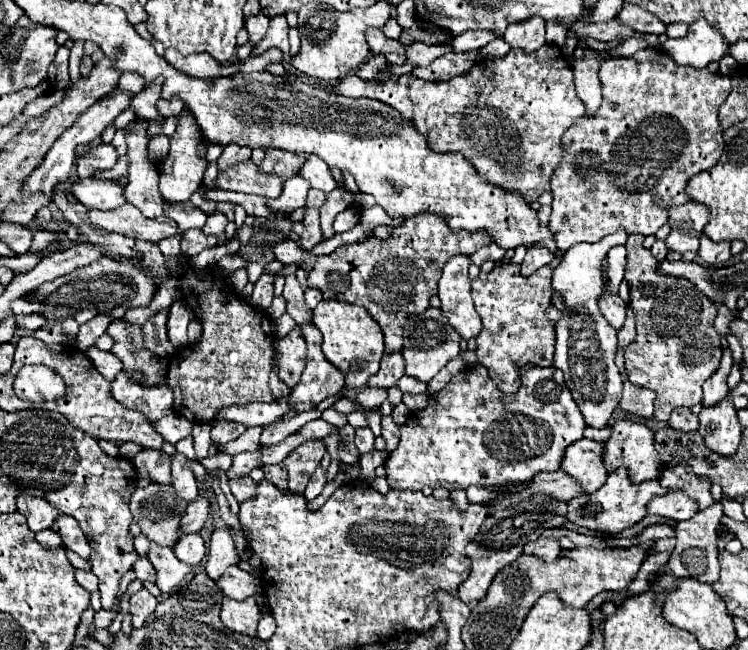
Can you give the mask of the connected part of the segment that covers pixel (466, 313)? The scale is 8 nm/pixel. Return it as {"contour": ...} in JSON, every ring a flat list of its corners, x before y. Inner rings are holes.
{"contour":[[452,257,450,261,446,261,442,277,438,281,438,297,442,301,442,311,448,317,450,325,464,339,476,337,482,329,480,315,476,313,470,295,468,267,470,257]]}

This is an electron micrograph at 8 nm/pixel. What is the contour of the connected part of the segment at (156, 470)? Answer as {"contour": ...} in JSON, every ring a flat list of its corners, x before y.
{"contour":[[142,447,142,451,132,459,132,465,140,477,152,477,156,483,170,483,170,461,168,453]]}

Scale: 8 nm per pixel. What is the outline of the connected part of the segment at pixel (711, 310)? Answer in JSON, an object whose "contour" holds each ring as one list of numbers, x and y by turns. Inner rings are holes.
{"contour":[[630,235,626,241,628,257,626,257,624,279,630,285,630,307,634,309,634,315,636,315,636,339,626,347,624,367,632,383,652,389,656,393,654,419,668,421,672,409,692,407,696,403,702,403,702,383,720,365,722,347,720,347,720,335,714,329,716,305,694,285,690,285,690,281,658,273,658,261,652,257,648,249,642,247,642,241,644,241,642,235]]}

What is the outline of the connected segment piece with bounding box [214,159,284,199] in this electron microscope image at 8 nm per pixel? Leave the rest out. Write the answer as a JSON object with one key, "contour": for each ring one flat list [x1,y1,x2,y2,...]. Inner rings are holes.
{"contour":[[248,159,242,161,226,171,218,171,216,177,216,187,218,189,226,189,226,191,240,191,240,193,254,193,254,195,262,195,266,199,274,199,278,197,278,193,282,191,282,181,274,175,264,175,258,171,258,167]]}

